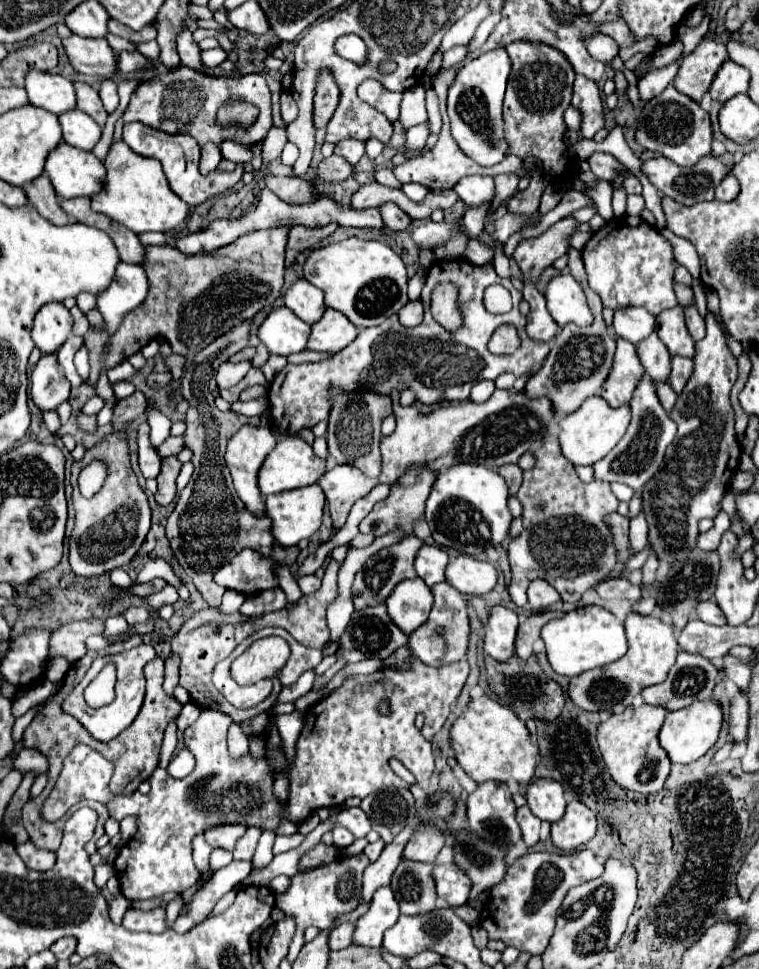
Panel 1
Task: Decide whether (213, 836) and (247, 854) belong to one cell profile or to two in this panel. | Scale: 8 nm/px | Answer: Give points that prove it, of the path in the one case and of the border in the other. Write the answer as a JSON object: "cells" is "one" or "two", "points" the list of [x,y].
{"cells":"two","points":[[232,853],[235,851],[238,841],[245,835],[247,827]]}

